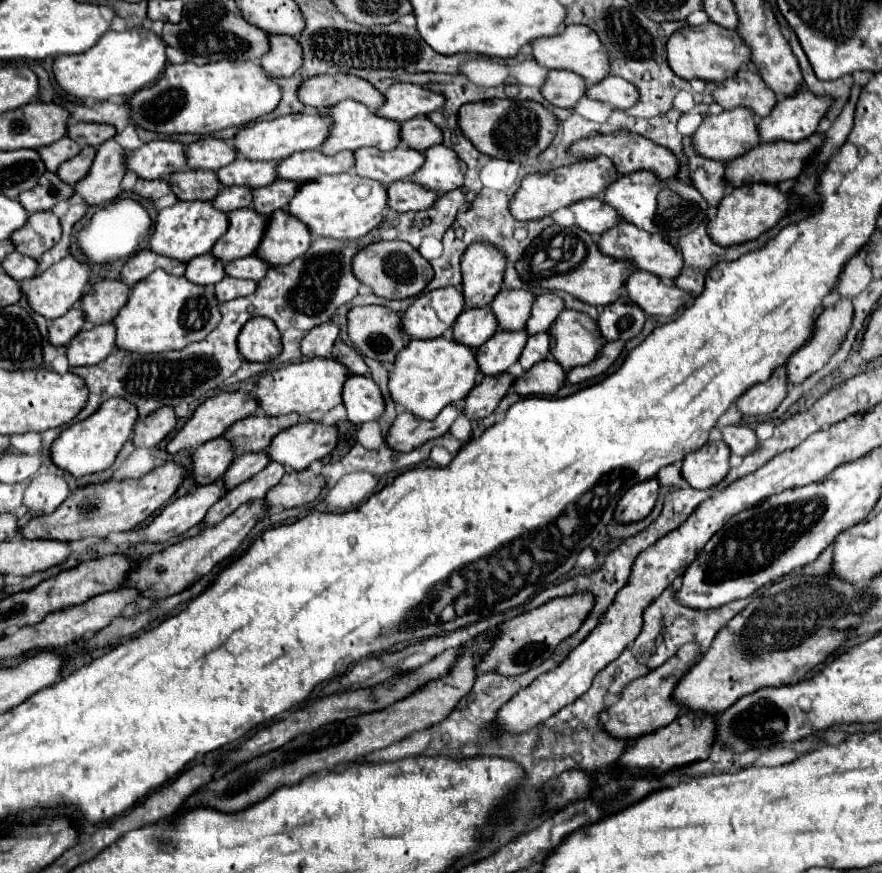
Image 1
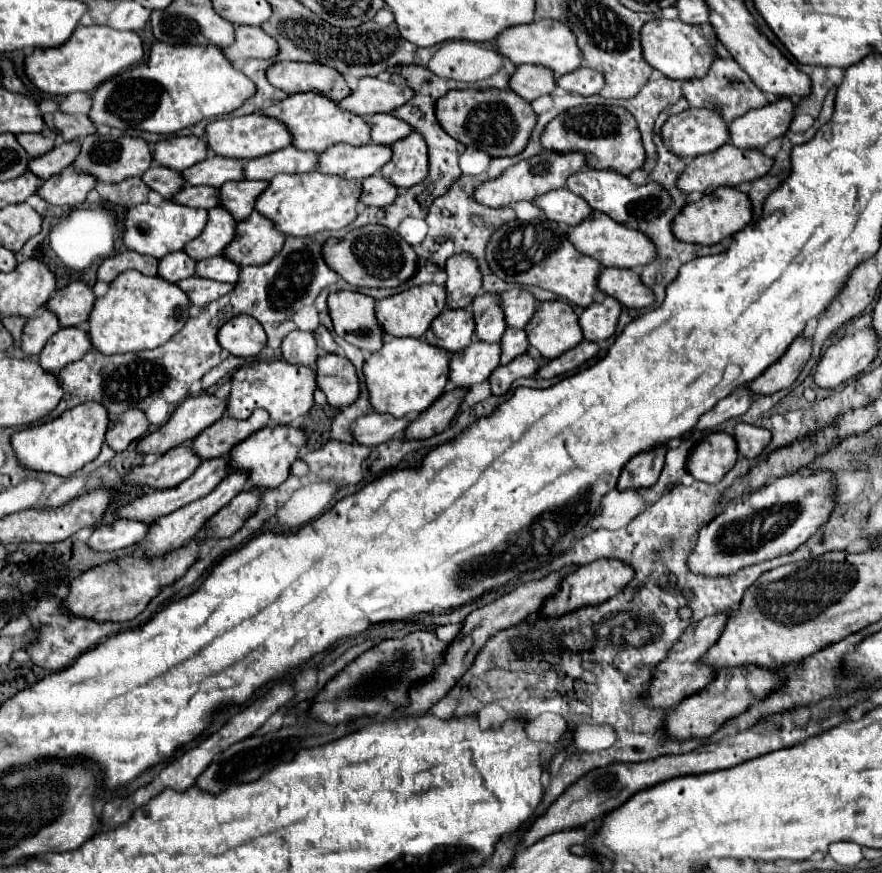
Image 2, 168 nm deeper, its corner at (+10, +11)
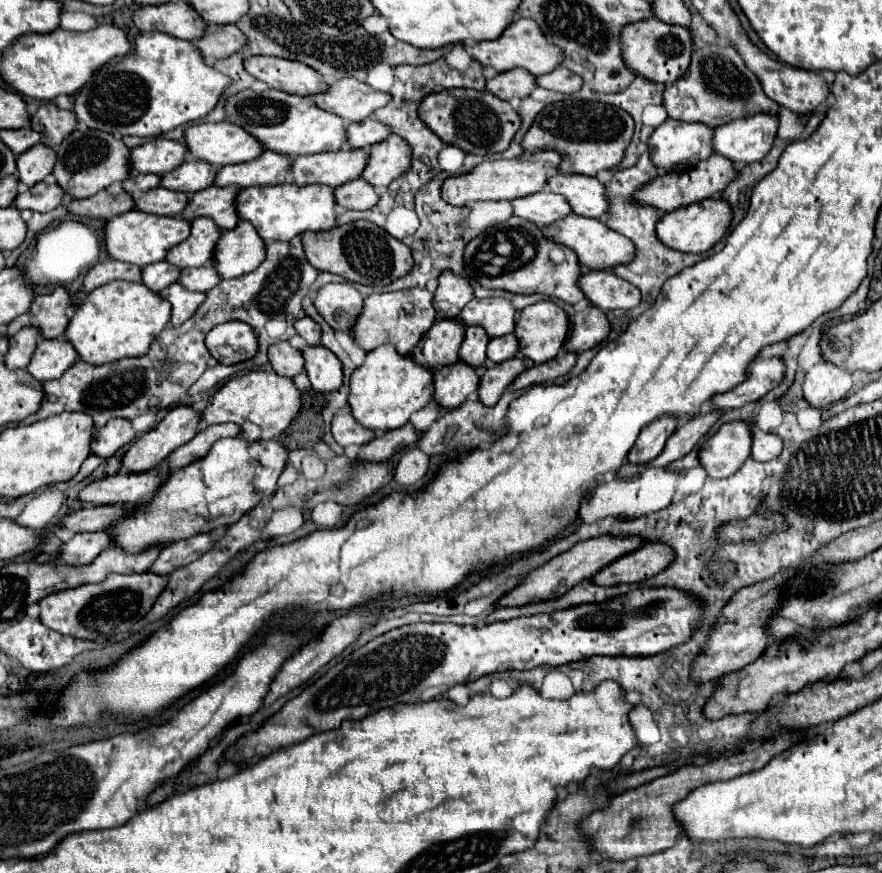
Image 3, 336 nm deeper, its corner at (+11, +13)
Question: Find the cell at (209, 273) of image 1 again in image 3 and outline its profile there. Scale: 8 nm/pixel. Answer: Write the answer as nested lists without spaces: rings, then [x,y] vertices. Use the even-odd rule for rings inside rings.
[[[160,261],[160,263],[150,263],[148,267],[142,269],[142,283],[152,289],[154,293],[162,291],[164,287],[176,283],[180,277],[180,269],[172,267],[172,263],[168,261]]]

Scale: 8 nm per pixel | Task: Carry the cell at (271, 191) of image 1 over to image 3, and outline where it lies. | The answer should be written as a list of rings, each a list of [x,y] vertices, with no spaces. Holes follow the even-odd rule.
[[[206,187],[190,197],[188,207],[184,209],[182,217],[192,221],[196,217],[212,217],[214,223],[226,231],[238,225],[240,217],[236,215],[236,195],[240,187]]]

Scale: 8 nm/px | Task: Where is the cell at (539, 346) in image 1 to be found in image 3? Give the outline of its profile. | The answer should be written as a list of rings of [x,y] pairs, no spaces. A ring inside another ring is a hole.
[[[500,335],[488,343],[488,361],[490,363],[502,363],[506,359],[512,359],[518,353],[518,339],[516,335]]]

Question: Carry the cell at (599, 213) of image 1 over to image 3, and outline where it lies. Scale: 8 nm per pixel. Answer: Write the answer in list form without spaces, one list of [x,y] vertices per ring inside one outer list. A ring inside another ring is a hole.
[[[540,191],[528,197],[514,199],[512,205],[514,205],[514,215],[532,221],[538,227],[546,227],[556,219],[564,219],[564,215],[572,213],[572,207],[564,203],[564,197],[552,191]]]

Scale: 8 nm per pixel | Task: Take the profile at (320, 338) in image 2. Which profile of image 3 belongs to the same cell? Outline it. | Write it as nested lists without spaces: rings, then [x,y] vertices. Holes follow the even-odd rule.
[[[302,317],[302,319],[298,319],[298,321],[294,323],[294,327],[296,327],[298,335],[302,335],[304,341],[306,341],[308,345],[318,345],[318,343],[320,343],[322,329],[320,329],[320,325],[318,325],[316,321],[312,321],[310,317]]]

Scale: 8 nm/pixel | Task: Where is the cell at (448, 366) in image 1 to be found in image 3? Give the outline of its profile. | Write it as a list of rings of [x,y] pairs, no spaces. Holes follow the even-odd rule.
[[[392,345],[368,351],[366,361],[352,373],[348,403],[356,421],[374,431],[390,431],[408,423],[410,415],[432,401],[432,371],[412,363],[410,355],[400,355]]]

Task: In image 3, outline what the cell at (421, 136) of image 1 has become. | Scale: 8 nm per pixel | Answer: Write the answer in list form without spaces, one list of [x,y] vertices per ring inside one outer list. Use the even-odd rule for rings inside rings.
[[[368,117],[360,123],[350,123],[348,125],[348,145],[350,147],[366,149],[366,147],[372,147],[372,145],[384,141],[388,135],[390,135],[388,127],[384,127],[384,123],[380,123],[374,117]]]

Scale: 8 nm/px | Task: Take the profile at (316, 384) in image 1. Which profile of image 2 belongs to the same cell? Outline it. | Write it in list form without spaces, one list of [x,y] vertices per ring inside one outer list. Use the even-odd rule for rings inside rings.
[[[257,361],[237,369],[231,377],[231,393],[227,397],[227,415],[233,419],[247,419],[255,409],[265,409],[269,413],[271,425],[291,425],[295,419],[309,413],[313,407],[313,391],[317,389],[315,373],[303,365],[289,365],[287,361]]]

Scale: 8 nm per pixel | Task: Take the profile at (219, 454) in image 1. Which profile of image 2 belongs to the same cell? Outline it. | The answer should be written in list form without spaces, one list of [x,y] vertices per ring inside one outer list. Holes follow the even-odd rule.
[[[181,445],[161,455],[153,465],[141,465],[127,471],[123,481],[127,485],[139,487],[139,489],[147,487],[151,491],[171,489],[181,481],[185,481],[187,477],[191,477],[199,465],[201,463],[197,461],[197,457],[193,457],[191,449]]]

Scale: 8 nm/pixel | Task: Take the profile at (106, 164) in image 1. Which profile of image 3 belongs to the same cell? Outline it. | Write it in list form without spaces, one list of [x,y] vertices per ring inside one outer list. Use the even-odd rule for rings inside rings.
[[[40,181],[40,183],[20,191],[20,195],[16,197],[16,207],[48,213],[48,211],[56,209],[62,203],[62,199],[64,199],[64,189],[58,183]]]

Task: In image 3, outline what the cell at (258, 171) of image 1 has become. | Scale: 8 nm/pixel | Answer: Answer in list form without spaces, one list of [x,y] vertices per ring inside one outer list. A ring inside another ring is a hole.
[[[190,159],[180,167],[176,167],[174,171],[164,173],[160,185],[172,191],[196,193],[212,185],[214,177],[216,177],[216,167],[212,167],[210,163],[204,163],[202,159]]]

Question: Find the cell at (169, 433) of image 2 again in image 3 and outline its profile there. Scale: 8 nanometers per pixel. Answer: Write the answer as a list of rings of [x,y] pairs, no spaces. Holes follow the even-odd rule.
[[[178,405],[174,409],[170,409],[164,419],[148,433],[144,433],[138,441],[134,441],[130,445],[130,449],[124,453],[122,457],[122,471],[148,471],[158,467],[174,449],[178,449],[180,445],[188,443],[200,427],[200,413],[196,409],[192,409],[190,405]]]

